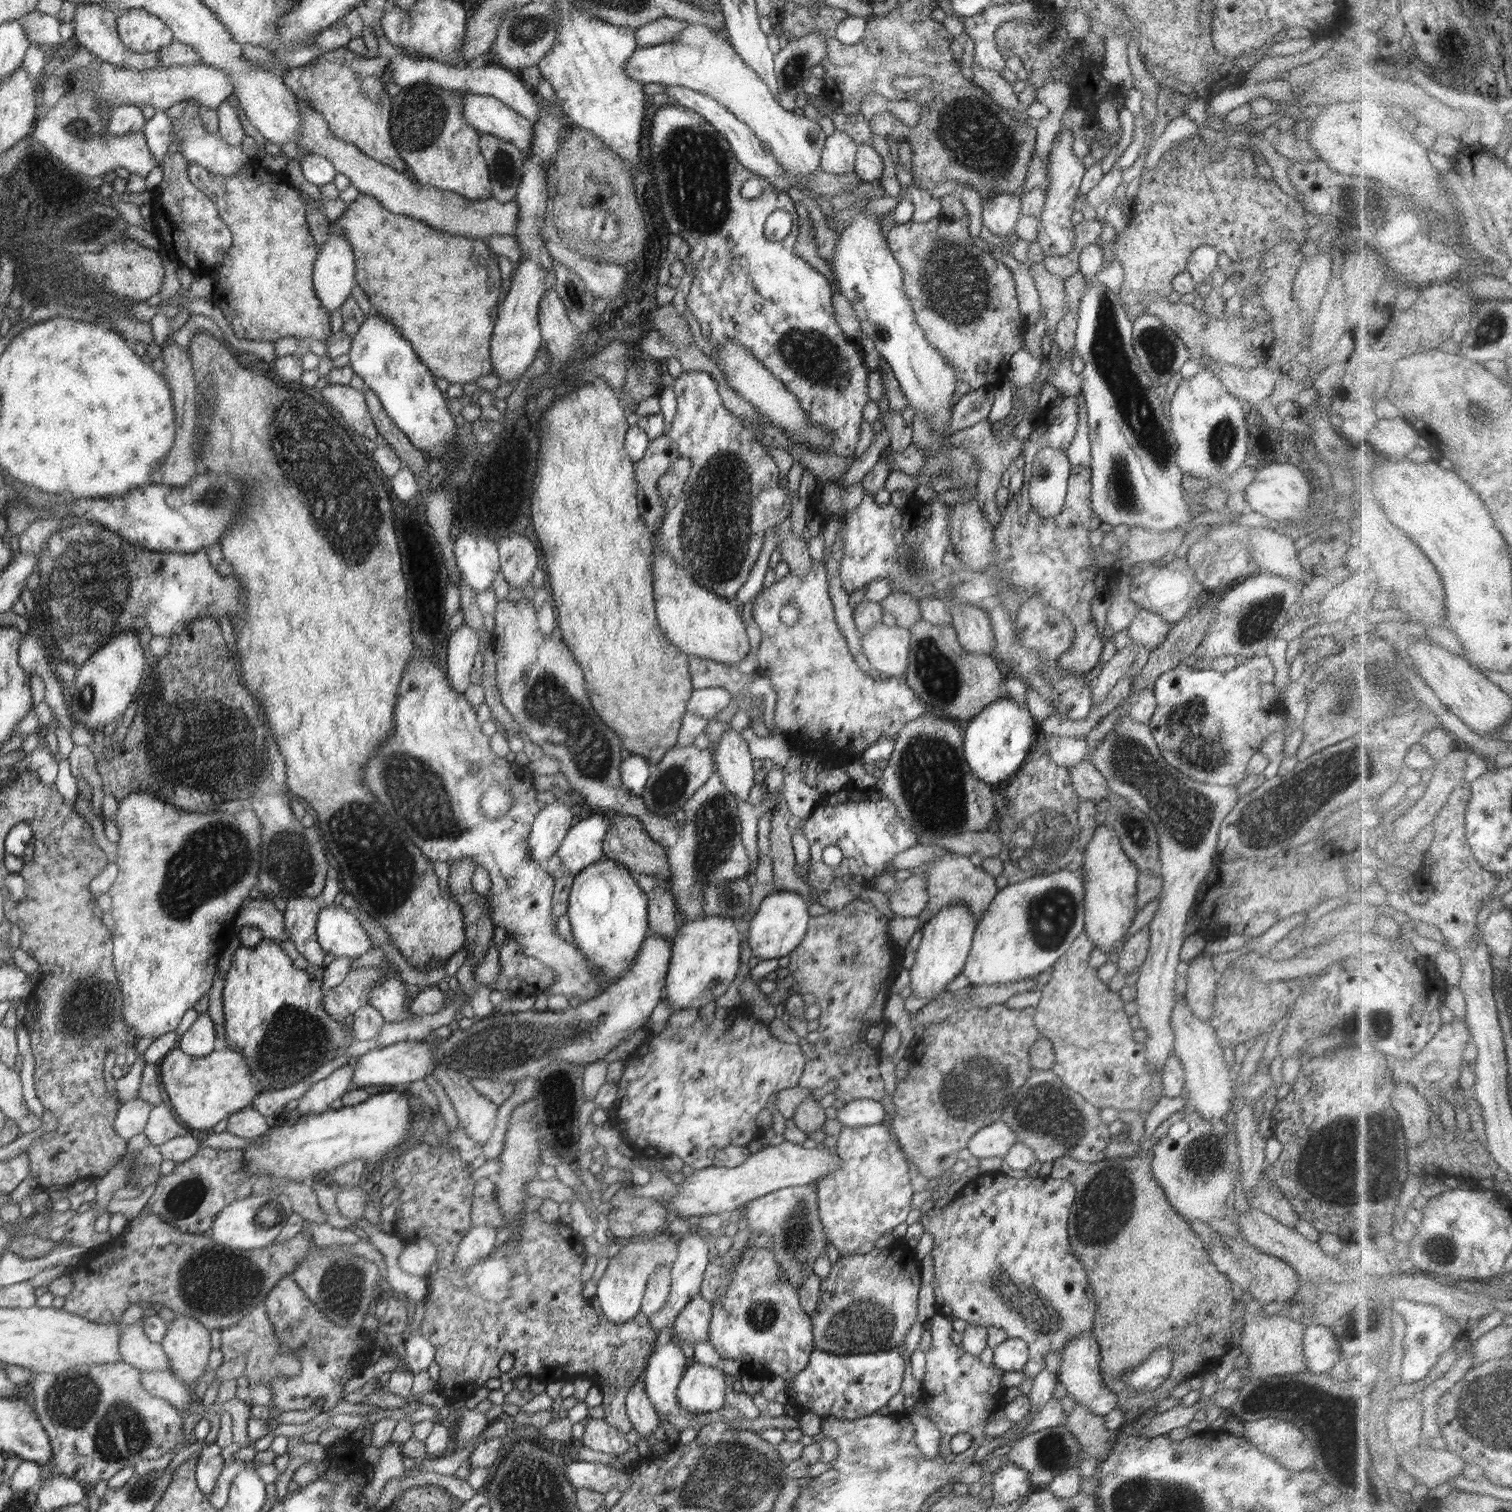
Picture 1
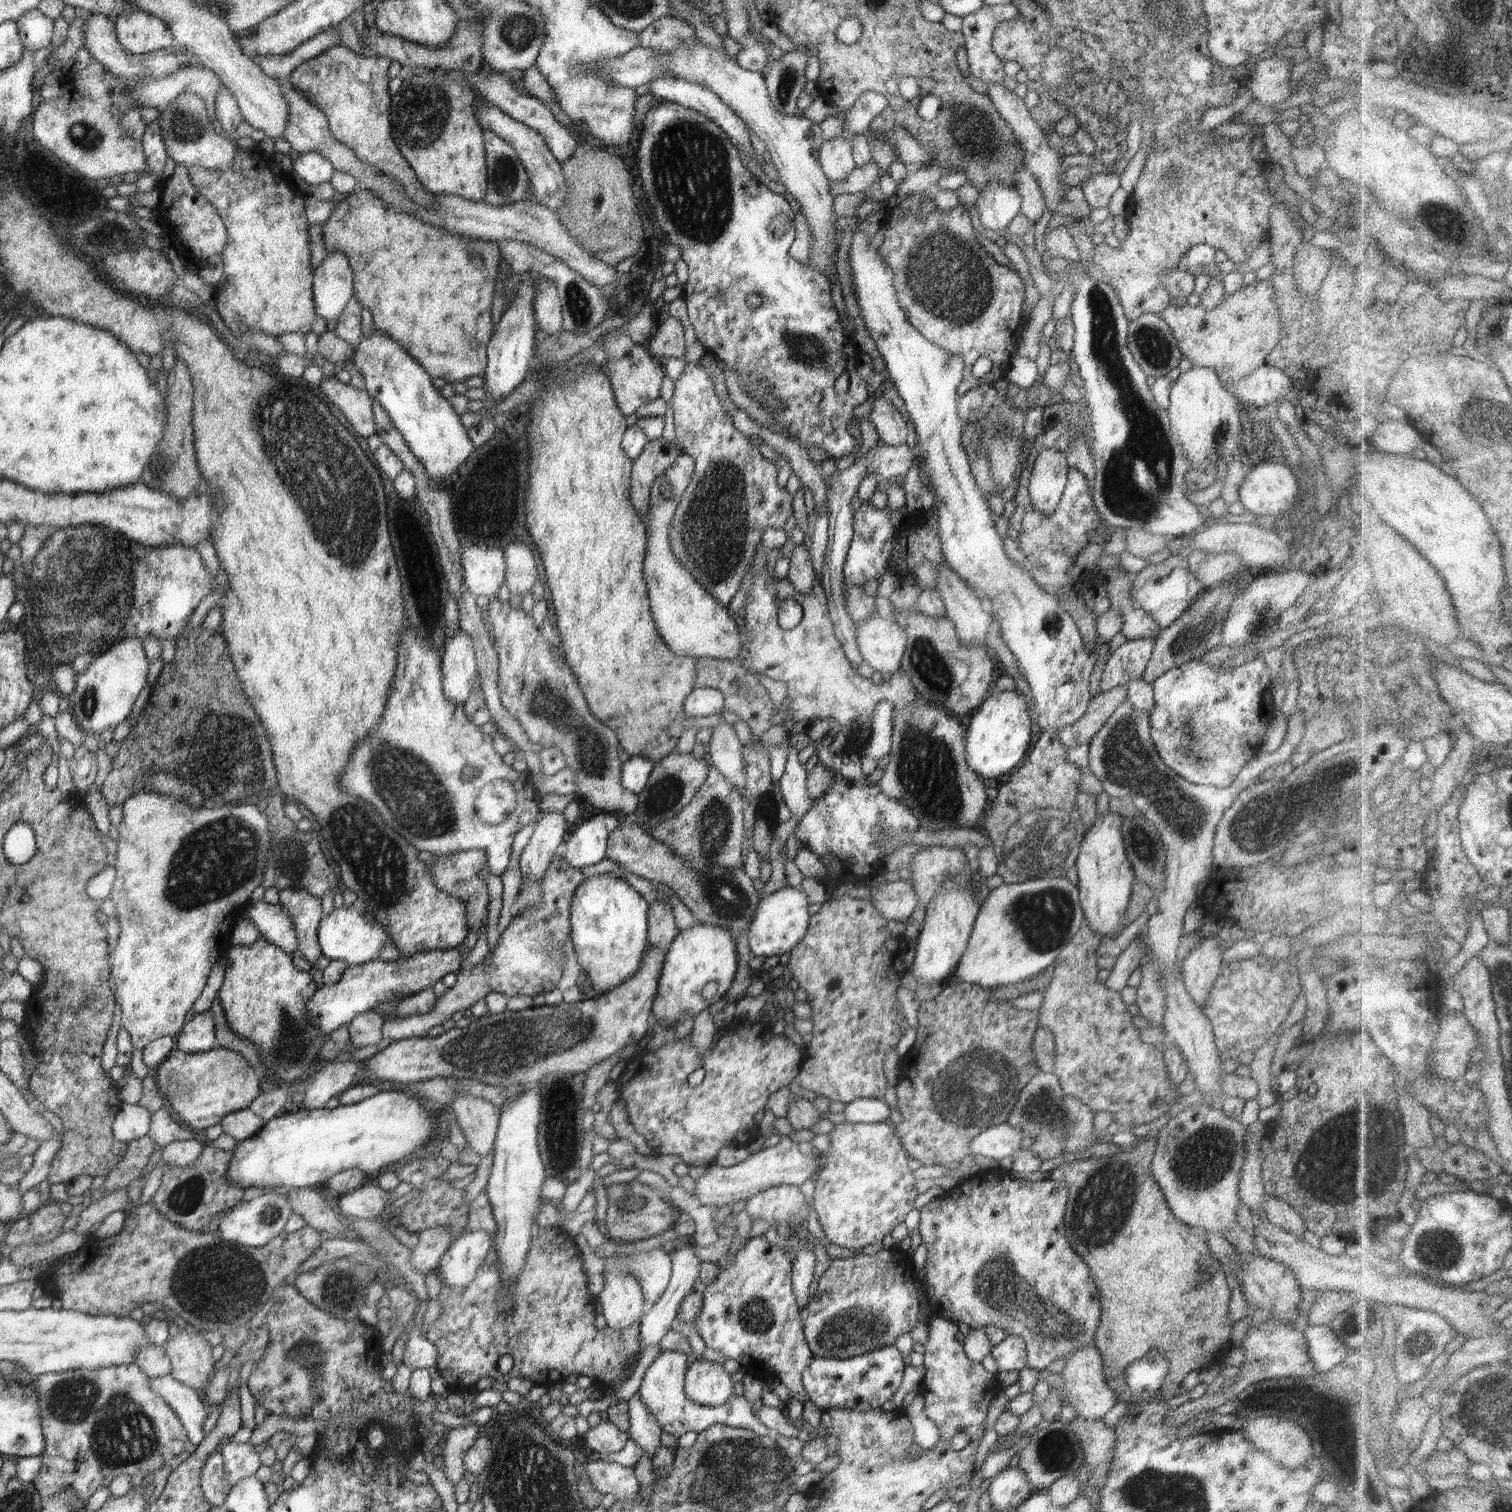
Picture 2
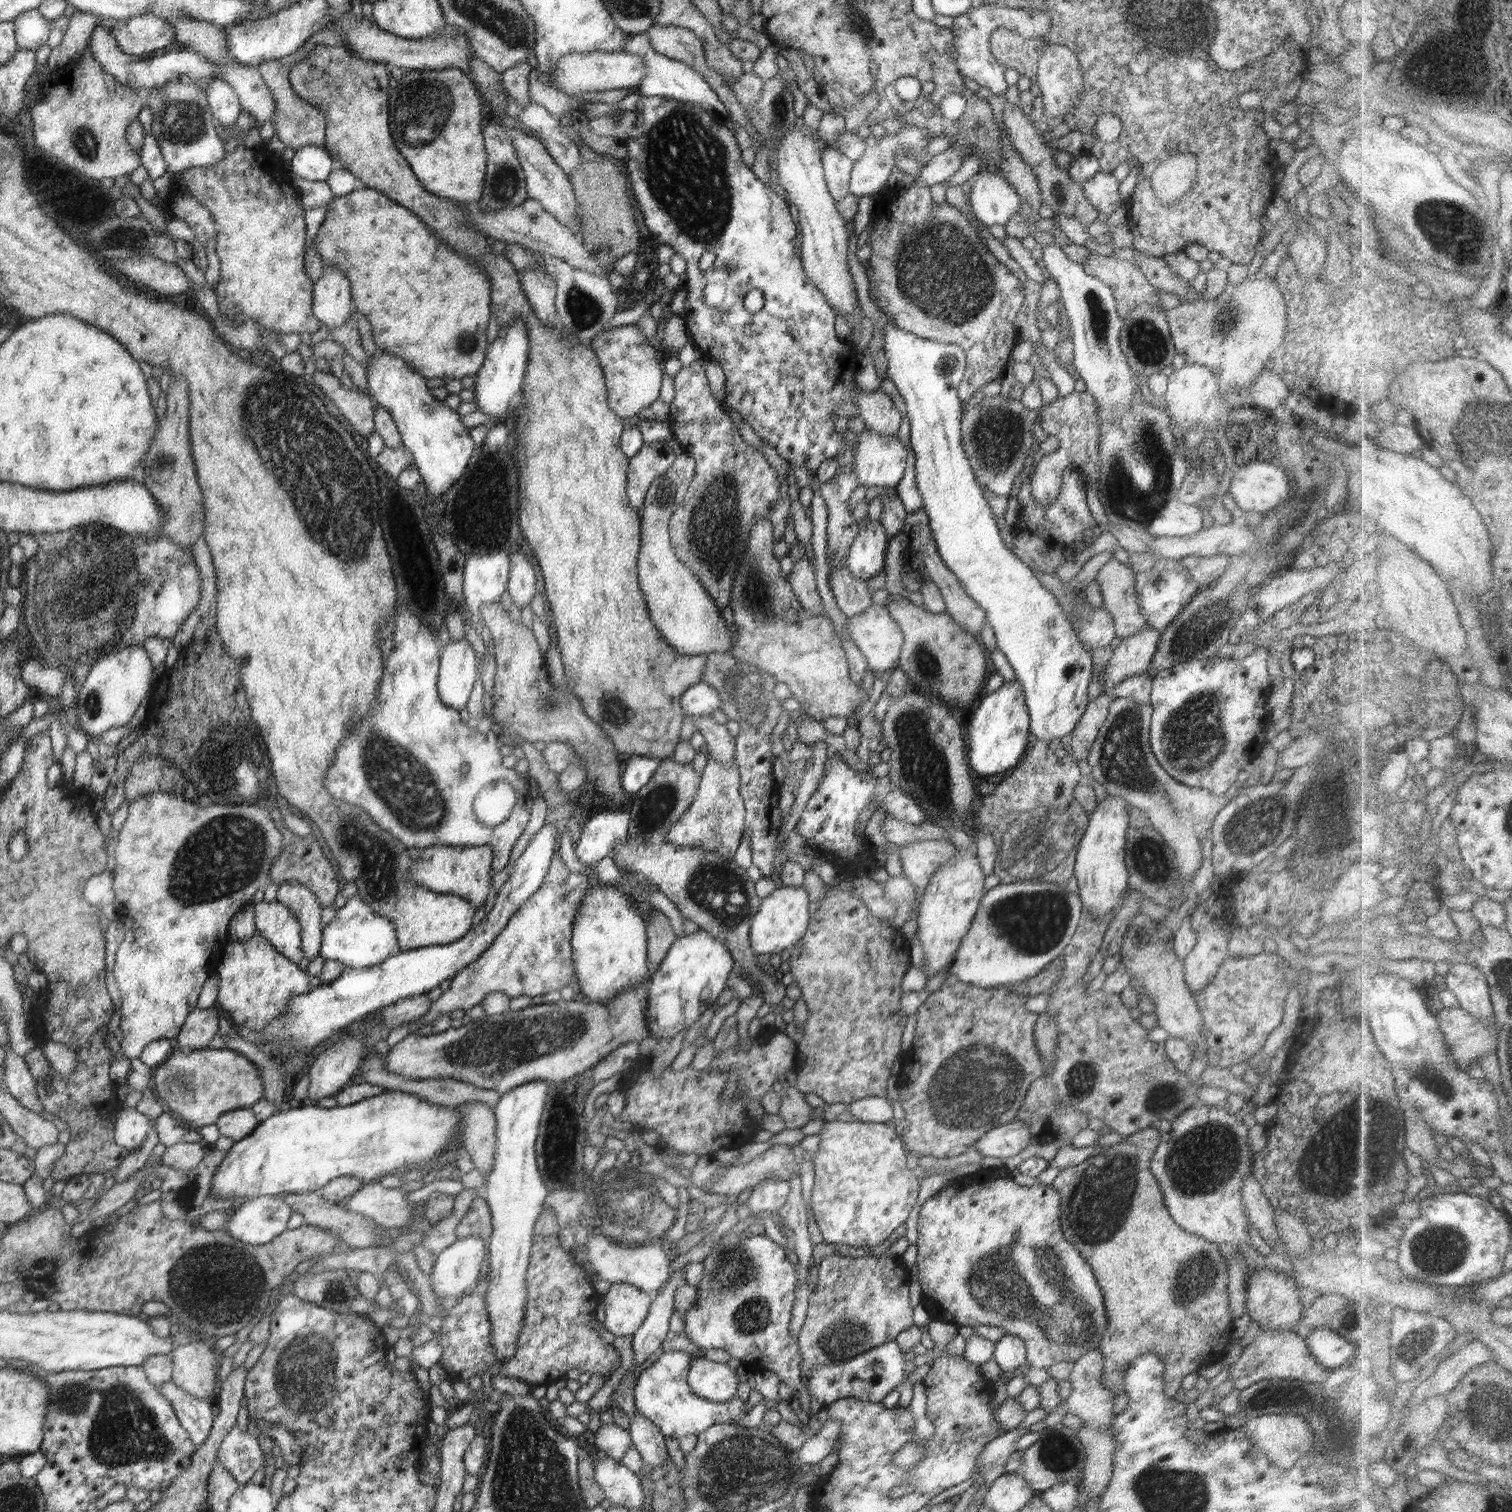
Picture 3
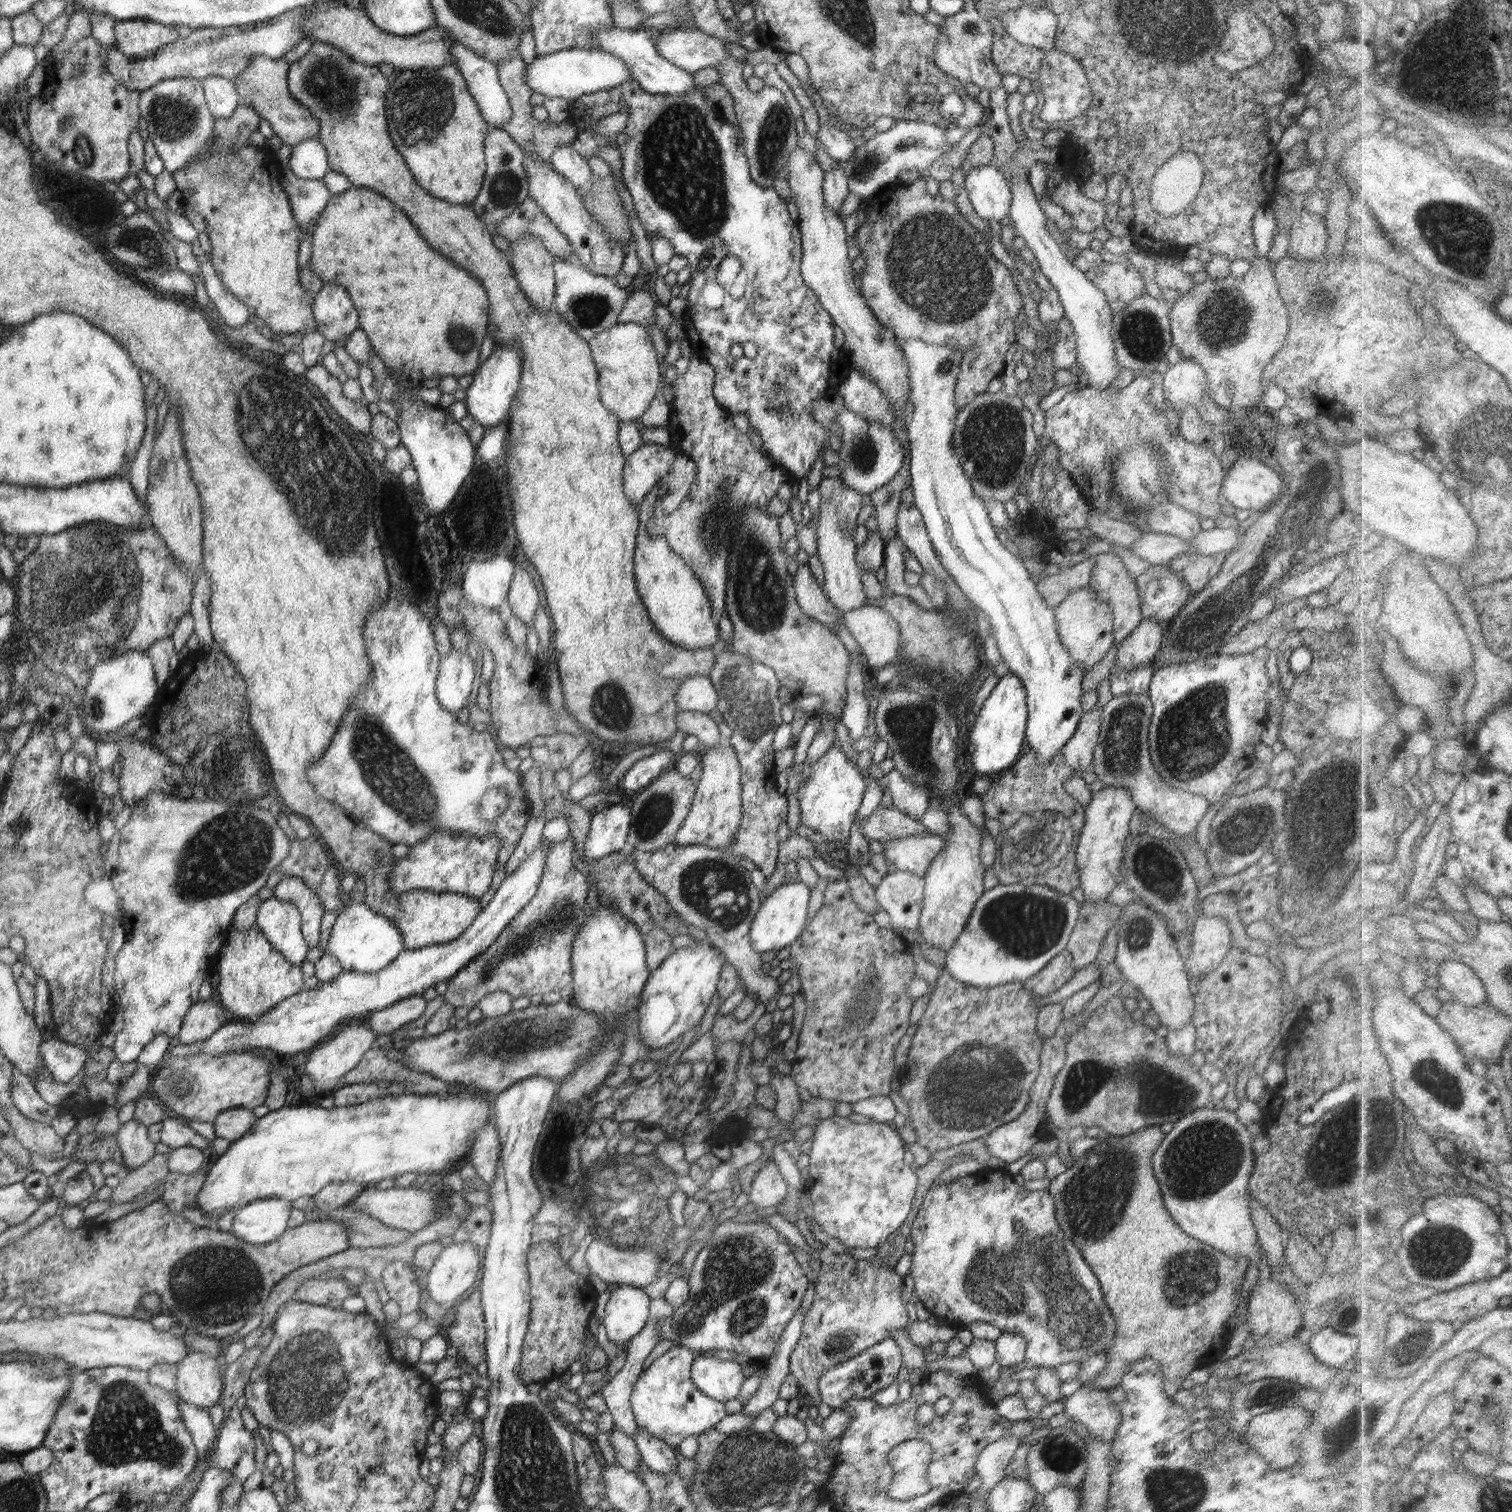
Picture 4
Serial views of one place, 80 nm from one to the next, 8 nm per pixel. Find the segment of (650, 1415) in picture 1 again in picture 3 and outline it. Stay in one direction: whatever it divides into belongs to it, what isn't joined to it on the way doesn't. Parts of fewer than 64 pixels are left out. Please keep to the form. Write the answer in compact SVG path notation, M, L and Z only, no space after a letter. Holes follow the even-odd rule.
M637 1408L630 1422L631 1425L627 1431L631 1436L632 1444L641 1454L643 1462L652 1469L663 1464L669 1455L665 1445L666 1438L659 1428L650 1422L649 1418L637 1412Z

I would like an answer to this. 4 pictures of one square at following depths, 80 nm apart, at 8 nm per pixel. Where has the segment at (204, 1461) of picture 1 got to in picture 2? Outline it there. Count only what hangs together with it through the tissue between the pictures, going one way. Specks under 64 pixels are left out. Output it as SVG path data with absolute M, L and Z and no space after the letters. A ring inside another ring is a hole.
M219 1447L208 1456L201 1472L201 1487L204 1496L213 1507L220 1506L233 1487L226 1479L222 1462L224 1460Z

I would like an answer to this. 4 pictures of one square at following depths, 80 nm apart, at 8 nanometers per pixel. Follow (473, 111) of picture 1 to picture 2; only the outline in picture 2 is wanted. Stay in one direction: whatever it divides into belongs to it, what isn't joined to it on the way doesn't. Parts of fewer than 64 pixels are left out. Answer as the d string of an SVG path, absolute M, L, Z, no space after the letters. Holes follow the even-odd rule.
M478 97L477 104L475 104L475 115L478 116L478 124L481 124L484 130L488 129L490 132L497 133L517 150L522 165L525 166L526 173L529 174L529 188L532 189L534 200L550 210L559 210L564 203L564 197L566 197L565 176L562 174L561 164L552 155L541 134L526 127L522 121L514 120L512 116L498 108L498 105L481 97Z

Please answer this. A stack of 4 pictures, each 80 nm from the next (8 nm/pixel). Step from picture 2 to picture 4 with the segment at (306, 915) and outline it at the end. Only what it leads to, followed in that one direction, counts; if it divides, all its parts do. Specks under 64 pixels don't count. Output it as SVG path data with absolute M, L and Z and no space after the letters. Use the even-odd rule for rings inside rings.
M284 875L274 890L278 900L294 903L301 912L301 924L304 937L310 947L320 942L320 922L324 916L324 907L321 897L297 876Z

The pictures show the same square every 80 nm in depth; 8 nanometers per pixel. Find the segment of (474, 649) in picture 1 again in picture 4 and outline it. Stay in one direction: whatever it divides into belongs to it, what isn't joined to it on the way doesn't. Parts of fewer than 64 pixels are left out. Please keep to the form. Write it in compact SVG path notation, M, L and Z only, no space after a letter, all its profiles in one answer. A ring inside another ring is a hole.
M450 648L440 666L436 693L441 707L460 712L468 705L468 696L476 678L476 668L467 651Z

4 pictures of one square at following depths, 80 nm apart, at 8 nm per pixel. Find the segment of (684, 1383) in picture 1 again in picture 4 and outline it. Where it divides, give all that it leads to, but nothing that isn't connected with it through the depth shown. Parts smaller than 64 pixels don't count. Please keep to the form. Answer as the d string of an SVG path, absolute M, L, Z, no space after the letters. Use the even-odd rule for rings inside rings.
M700 1353L700 1357L694 1359L690 1374L690 1380L702 1392L721 1403L740 1394L740 1386L746 1377L734 1359L721 1360L711 1353Z

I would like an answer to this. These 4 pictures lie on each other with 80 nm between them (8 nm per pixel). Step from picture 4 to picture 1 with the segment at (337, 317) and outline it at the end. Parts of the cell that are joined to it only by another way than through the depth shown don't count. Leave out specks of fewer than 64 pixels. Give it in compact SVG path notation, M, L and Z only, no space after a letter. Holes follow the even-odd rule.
M329 232L327 241L318 250L313 267L314 289L325 311L338 311L351 295L354 284L354 253L345 236Z

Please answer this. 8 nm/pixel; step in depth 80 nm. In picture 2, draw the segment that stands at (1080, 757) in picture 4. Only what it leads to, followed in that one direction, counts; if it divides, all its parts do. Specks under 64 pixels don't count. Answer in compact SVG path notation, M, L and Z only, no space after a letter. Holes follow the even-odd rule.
M1120 685L1106 693L1099 693L1091 700L1082 718L1071 726L1063 726L1061 730L1054 733L1058 735L1060 743L1066 747L1090 744L1094 735L1104 726L1114 709L1126 700L1126 686Z

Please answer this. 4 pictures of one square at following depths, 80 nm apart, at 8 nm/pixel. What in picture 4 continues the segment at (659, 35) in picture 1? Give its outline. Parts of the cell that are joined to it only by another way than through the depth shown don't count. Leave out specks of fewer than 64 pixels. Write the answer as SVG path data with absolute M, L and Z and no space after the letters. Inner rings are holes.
M676 28L667 34L661 31L656 48L662 58L693 74L715 66L729 56L722 41L698 29Z

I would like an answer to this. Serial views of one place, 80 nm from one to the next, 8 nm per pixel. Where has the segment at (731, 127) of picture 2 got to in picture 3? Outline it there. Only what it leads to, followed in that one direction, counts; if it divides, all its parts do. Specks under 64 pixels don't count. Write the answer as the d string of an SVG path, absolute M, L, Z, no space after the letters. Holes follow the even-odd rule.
M647 31L643 33L629 33L627 41L623 44L623 51L628 54L637 54L637 56L643 56L643 58L645 58L643 60L645 69L639 87L640 94L644 96L662 96L665 99L691 102L697 104L697 106L701 106L704 110L712 114L721 113L726 117L724 126L728 129L732 129L733 133L735 132L735 124L731 122L732 118L728 114L728 110L724 107L722 101L718 99L716 93L710 89L710 85L704 80L704 77L693 70L693 68L686 66L685 62L672 60L662 56L662 54L658 54L650 44Z

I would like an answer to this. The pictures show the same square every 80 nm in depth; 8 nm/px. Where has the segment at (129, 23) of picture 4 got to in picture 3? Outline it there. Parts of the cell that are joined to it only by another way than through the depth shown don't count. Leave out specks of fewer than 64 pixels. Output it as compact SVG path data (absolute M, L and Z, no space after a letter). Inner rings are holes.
M151 12L109 24L120 47L130 55L146 56L176 43L177 31L169 21Z

